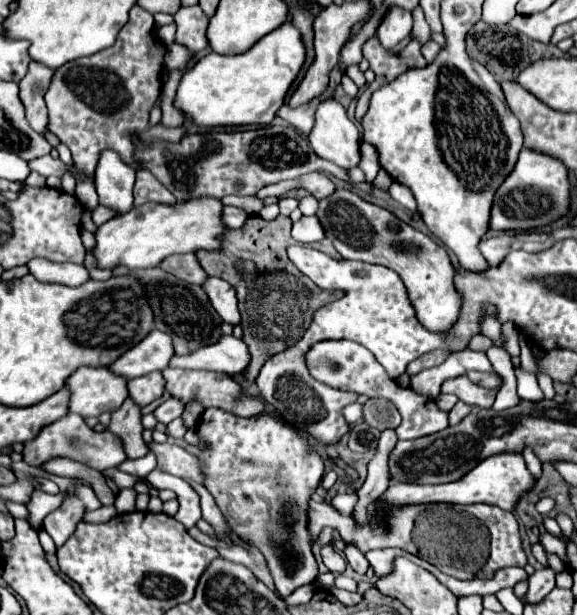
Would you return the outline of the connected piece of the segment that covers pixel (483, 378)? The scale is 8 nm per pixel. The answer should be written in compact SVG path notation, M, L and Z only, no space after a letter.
M467 372L467 378L477 386L483 386L489 390L499 390L499 376L493 372Z

